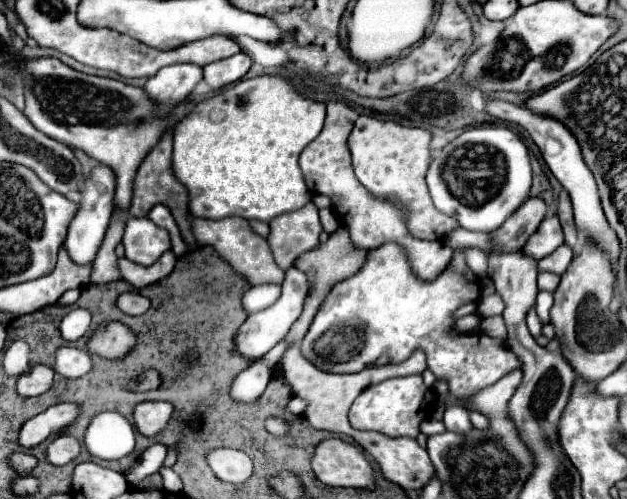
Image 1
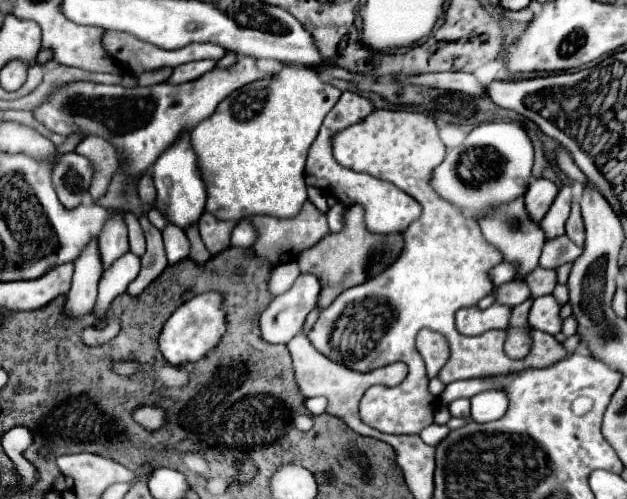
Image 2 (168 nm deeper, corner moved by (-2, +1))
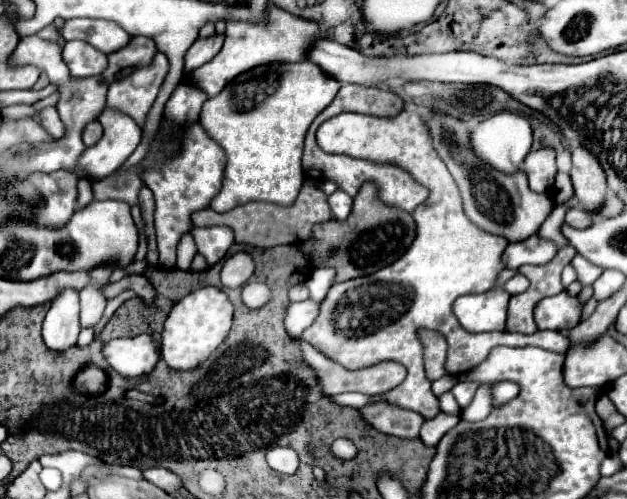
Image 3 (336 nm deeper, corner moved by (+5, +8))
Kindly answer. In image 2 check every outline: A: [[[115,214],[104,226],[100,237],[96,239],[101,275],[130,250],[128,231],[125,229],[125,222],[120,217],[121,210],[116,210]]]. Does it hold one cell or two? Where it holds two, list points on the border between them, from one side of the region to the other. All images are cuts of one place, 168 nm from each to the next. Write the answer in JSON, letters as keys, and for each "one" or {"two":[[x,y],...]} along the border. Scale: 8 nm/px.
{"A":"one"}

